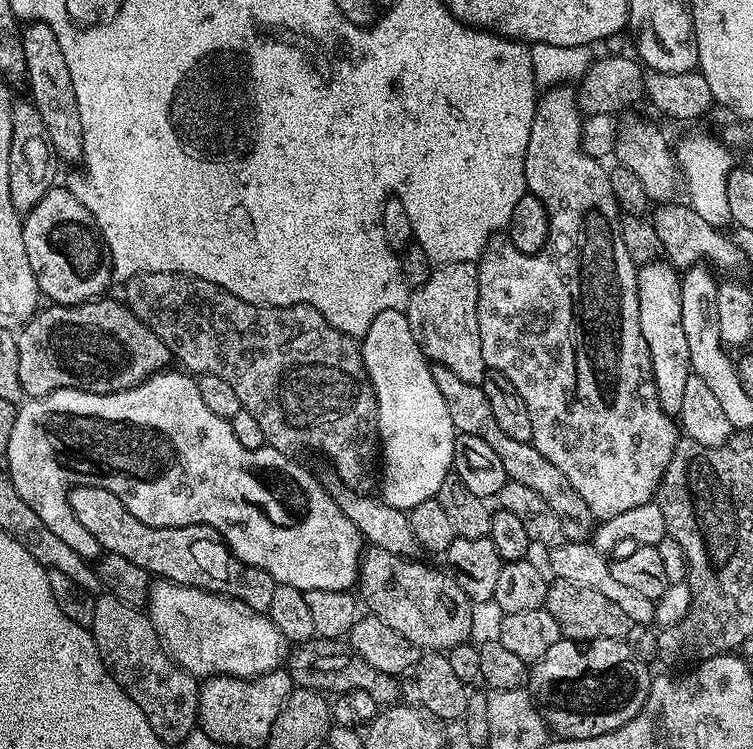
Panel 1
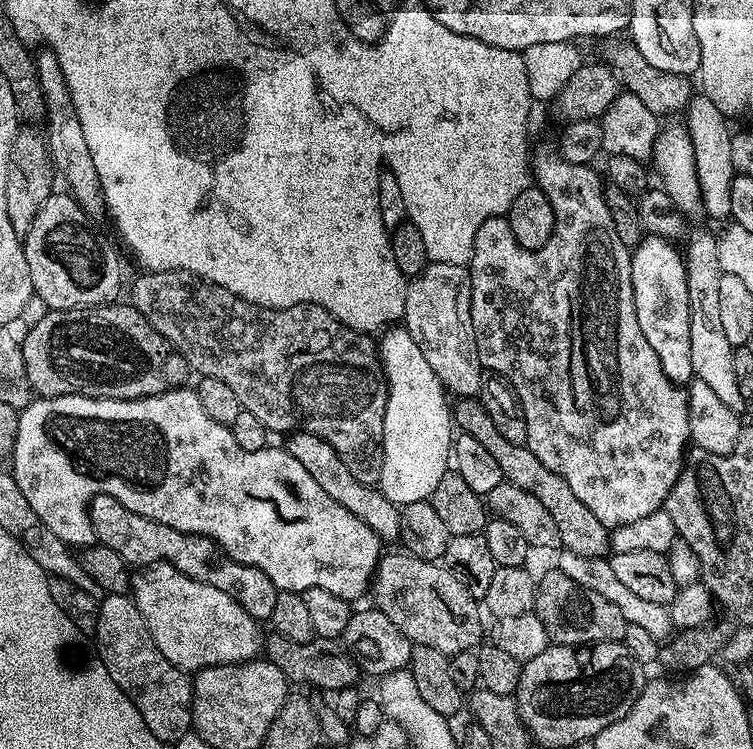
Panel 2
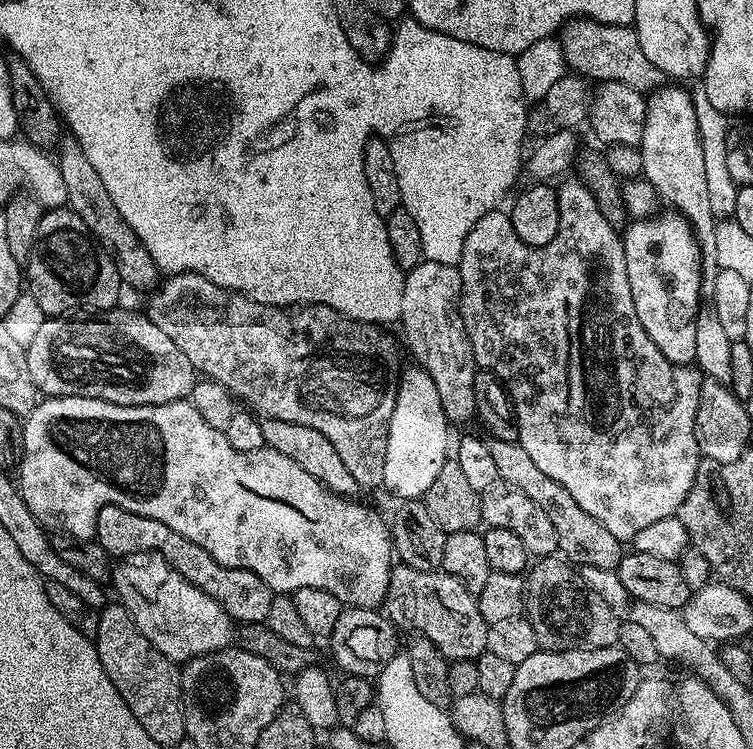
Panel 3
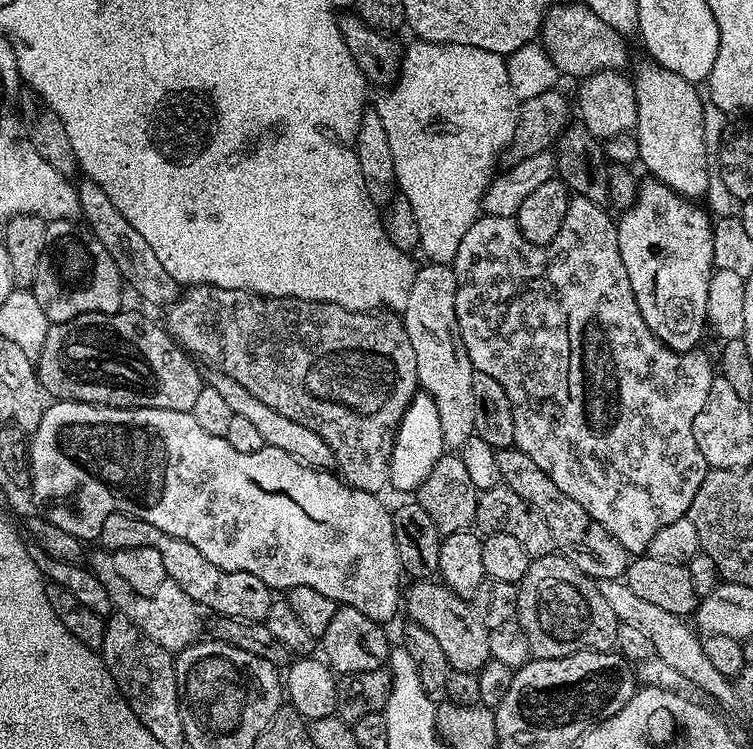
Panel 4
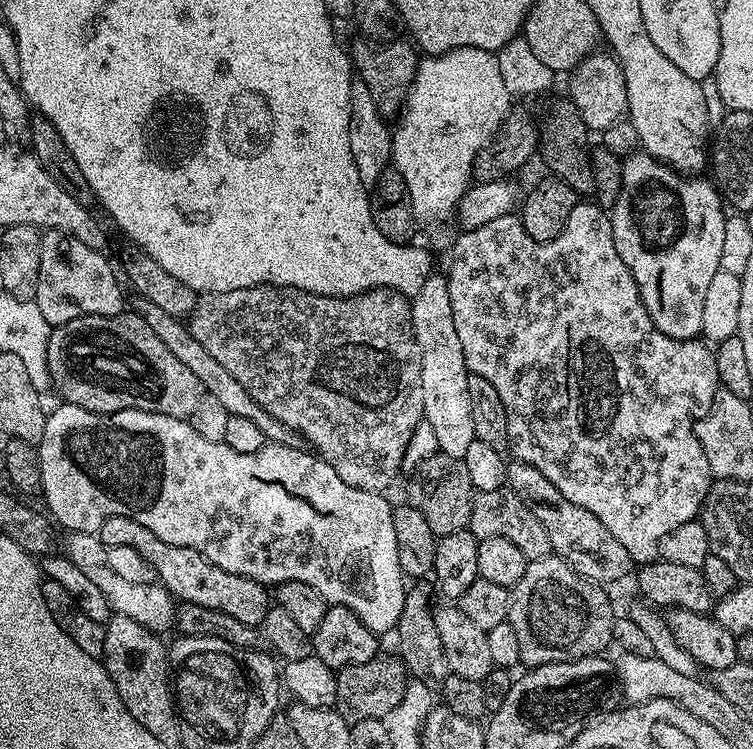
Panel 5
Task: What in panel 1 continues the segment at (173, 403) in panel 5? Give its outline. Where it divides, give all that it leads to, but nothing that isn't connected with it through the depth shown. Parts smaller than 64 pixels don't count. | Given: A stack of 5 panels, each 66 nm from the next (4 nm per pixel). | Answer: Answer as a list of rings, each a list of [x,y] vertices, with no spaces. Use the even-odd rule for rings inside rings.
[[[97,298],[95,300],[87,300],[85,304],[52,304],[51,306],[47,306],[48,308],[41,307],[36,315],[19,329],[18,335],[16,336],[16,345],[18,346],[18,382],[22,386],[25,397],[39,398],[41,396],[49,396],[57,388],[77,388],[83,392],[93,392],[94,394],[121,392],[127,388],[132,388],[136,384],[140,384],[155,372],[165,371],[171,365],[168,363],[173,363],[174,357],[172,351],[164,345],[162,338],[158,338],[158,334],[154,334],[154,330],[147,328],[128,309],[127,304],[121,302],[119,299],[116,299],[117,301],[108,299]]]

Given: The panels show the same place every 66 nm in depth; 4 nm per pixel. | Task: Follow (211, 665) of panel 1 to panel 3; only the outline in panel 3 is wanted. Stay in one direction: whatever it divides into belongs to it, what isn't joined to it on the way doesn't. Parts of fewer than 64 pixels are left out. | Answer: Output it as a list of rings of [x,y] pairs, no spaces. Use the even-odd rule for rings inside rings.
[[[135,552],[133,556],[117,559],[112,569],[110,588],[111,591],[112,588],[116,591],[115,599],[118,603],[126,606],[126,610],[130,610],[130,618],[134,618],[134,626],[138,626],[142,634],[146,634],[146,642],[150,642],[154,650],[161,652],[170,661],[187,662],[196,656],[227,648],[233,643],[234,621],[228,611],[217,600],[210,598],[210,594],[186,582],[186,578],[182,578],[182,574],[178,574],[178,570],[174,570],[170,562],[162,558],[162,554]]]

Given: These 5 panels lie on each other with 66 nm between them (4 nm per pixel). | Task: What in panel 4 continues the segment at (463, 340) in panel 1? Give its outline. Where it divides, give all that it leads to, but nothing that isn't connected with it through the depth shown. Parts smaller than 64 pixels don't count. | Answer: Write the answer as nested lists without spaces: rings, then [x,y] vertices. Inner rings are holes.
[[[431,262],[417,267],[414,286],[410,286],[410,298],[402,319],[406,334],[410,334],[410,346],[414,346],[414,358],[418,358],[419,387],[434,398],[438,406],[438,422],[442,422],[442,438],[448,450],[459,450],[475,433],[474,426],[474,369],[470,354],[462,342],[456,317],[456,275],[451,264]]]

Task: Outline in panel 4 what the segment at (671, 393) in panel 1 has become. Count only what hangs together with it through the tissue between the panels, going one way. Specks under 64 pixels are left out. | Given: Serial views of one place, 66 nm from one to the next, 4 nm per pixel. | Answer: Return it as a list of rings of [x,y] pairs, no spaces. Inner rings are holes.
[[[645,179],[636,189],[636,201],[623,209],[619,217],[616,233],[618,250],[622,254],[622,263],[626,265],[626,274],[638,302],[646,326],[657,338],[676,352],[691,352],[706,333],[708,315],[706,314],[706,294],[710,294],[710,278],[714,271],[714,238],[712,237],[714,220],[699,203],[685,200],[670,186],[661,180]]]

